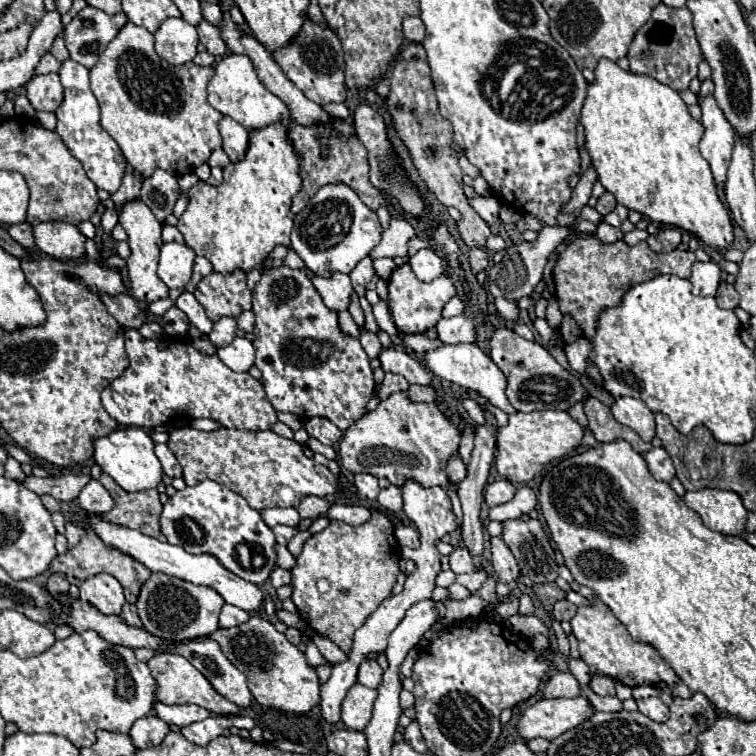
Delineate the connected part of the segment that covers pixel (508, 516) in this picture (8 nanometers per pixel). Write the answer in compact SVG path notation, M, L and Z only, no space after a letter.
M522 486L522 488L518 488L514 500L490 508L488 518L504 522L504 520L512 520L512 518L522 518L534 508L536 508L536 494L532 492L532 488Z

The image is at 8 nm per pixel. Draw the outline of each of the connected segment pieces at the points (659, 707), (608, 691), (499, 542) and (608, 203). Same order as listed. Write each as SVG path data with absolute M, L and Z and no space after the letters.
M642 698L642 700L636 700L636 704L638 704L638 710L644 716L652 718L654 722L666 722L670 716L668 706L660 698Z
M598 676L590 682L590 688L598 694L598 696L616 696L616 690L614 690L614 680L612 678L604 678L604 676Z
M490 538L490 550L492 550L492 566L498 576L498 582L514 582L518 578L520 568L510 548L506 548L502 538Z
M606 192L604 196L600 196L600 198L598 198L596 210L600 210L600 214L602 214L602 216L610 214L614 208L616 208L616 198L614 198L610 192Z

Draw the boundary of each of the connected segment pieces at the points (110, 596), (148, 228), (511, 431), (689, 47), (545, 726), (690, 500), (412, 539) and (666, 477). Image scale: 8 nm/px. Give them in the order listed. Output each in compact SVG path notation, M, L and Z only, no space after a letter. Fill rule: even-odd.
M98 574L80 584L80 600L94 604L102 614L120 614L124 592L114 576Z
M132 200L130 204L124 204L120 208L118 222L124 226L124 230L128 234L130 256L126 260L126 268L128 268L132 296L136 300L142 300L142 302L154 302L154 300L168 298L168 288L156 274L158 248L162 246L162 236L160 236L162 224L158 224L158 220L154 220L154 214L150 212L150 208L146 208L146 204L142 204L142 200Z
M514 412L508 414L508 424L496 430L496 470L510 482L528 482L550 462L572 454L582 440L582 426L568 412Z
M658 4L652 10L648 22L636 32L630 50L628 50L630 70L638 74L646 74L656 78L662 84L668 84L674 90L686 90L690 80L696 78L698 65L702 62L702 50L696 42L696 34L692 28L692 14L688 8L670 8L666 4ZM666 68L682 68L680 78L670 78Z
M584 696L538 700L522 712L516 724L516 732L526 742L532 738L554 740L566 730L576 728L578 724L588 720L592 712L594 708Z
M696 490L686 492L684 502L690 510L694 510L706 528L720 532L742 536L748 520L748 510L742 504L742 498L732 490Z
M396 526L396 538L400 546L408 546L408 548L418 548L420 540L418 540L418 532L410 526Z
M652 448L650 452L644 454L644 460L648 462L648 468L656 480L670 482L674 478L674 466L664 448Z

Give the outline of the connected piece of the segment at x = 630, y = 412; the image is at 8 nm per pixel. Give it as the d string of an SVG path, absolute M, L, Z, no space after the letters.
M618 398L612 404L610 410L620 424L638 432L638 436L644 442L650 442L654 438L654 434L656 434L654 414L648 410L648 406L642 400L638 400L638 398Z

